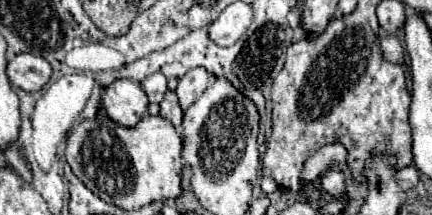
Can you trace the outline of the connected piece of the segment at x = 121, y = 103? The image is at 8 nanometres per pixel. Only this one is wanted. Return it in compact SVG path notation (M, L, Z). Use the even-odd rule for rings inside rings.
M116 79L104 89L102 107L108 117L120 125L134 127L146 113L148 99L142 87L130 79Z

